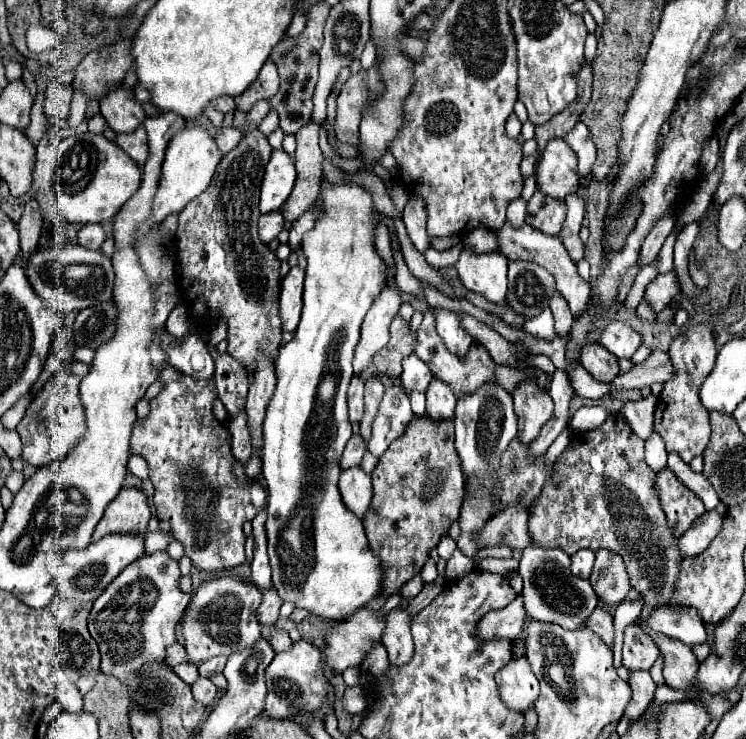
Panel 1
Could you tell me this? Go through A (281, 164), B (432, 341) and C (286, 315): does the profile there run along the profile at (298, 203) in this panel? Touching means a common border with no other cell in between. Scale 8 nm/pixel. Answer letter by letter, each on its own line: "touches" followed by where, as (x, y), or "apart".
A: touches (293, 185)
B: apart
C: apart

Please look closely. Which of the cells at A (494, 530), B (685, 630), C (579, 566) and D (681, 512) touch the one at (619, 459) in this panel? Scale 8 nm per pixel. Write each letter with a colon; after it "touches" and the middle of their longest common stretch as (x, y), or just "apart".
A: touches (528, 528)
B: touches (653, 609)
C: touches (581, 549)
D: touches (661, 508)

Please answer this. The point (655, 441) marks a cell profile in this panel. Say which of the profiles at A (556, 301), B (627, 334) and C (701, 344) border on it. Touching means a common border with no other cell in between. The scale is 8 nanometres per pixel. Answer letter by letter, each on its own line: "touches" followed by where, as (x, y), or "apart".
A: apart
B: apart
C: touches (662, 440)

